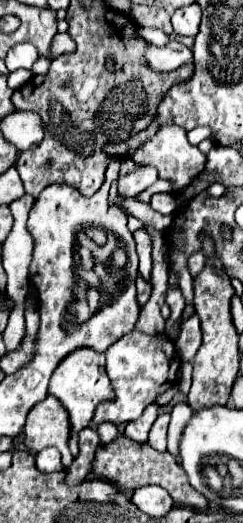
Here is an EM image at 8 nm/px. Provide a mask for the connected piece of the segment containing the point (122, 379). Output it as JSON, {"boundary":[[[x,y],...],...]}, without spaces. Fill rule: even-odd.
{"boundary":[[[129,332],[121,336],[107,348],[107,376],[115,390],[115,400],[107,404],[99,404],[91,426],[97,428],[103,422],[113,422],[115,426],[137,420],[143,410],[155,400],[155,396],[163,394],[175,384],[177,372],[181,368],[181,358],[173,348],[173,342],[167,336],[149,336],[143,332]]]}

